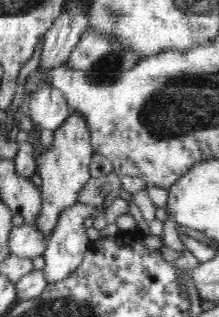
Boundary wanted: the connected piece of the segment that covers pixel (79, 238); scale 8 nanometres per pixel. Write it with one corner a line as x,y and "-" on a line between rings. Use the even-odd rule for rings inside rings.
78,202
72,207
64,208
64,211
60,214
56,227
48,235
46,251
44,251
43,255
45,260
43,273
49,283
63,281
79,267
91,244
86,235
84,221
90,219
90,217
94,218
94,211
96,211
94,206

